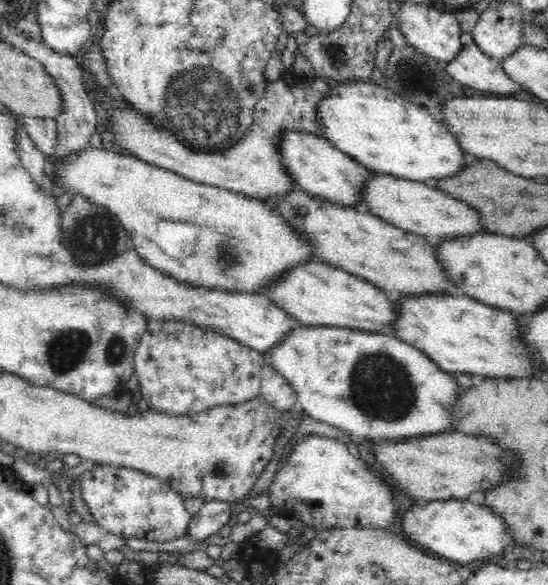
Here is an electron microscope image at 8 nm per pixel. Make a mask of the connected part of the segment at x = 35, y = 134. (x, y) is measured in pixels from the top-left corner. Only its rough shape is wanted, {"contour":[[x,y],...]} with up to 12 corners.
{"contour":[[21,117],[24,131],[47,157],[57,146],[54,118]]}

